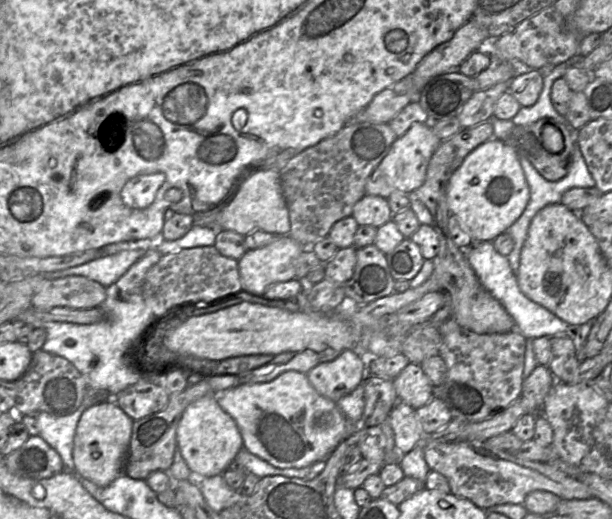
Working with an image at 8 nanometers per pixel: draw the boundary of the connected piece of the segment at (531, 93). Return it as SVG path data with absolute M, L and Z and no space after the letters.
M519 68L517 75L509 82L507 92L522 107L530 107L536 103L543 88L542 75L531 68Z

